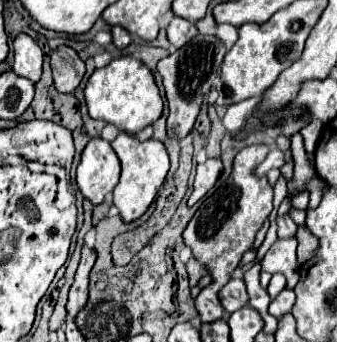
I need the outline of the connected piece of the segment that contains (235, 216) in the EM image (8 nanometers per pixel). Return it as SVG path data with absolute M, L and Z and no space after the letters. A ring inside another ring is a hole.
M266 145L244 147L234 159L234 169L228 181L202 201L202 205L198 207L198 211L194 213L194 217L182 233L184 243L192 249L192 255L208 269L208 275L212 277L212 283L204 287L196 297L196 309L200 313L202 323L212 323L224 317L218 291L230 281L234 269L240 265L242 255L252 247L256 233L260 231L260 227L272 211L272 185L266 177L256 175L256 167L262 163L266 155Z

